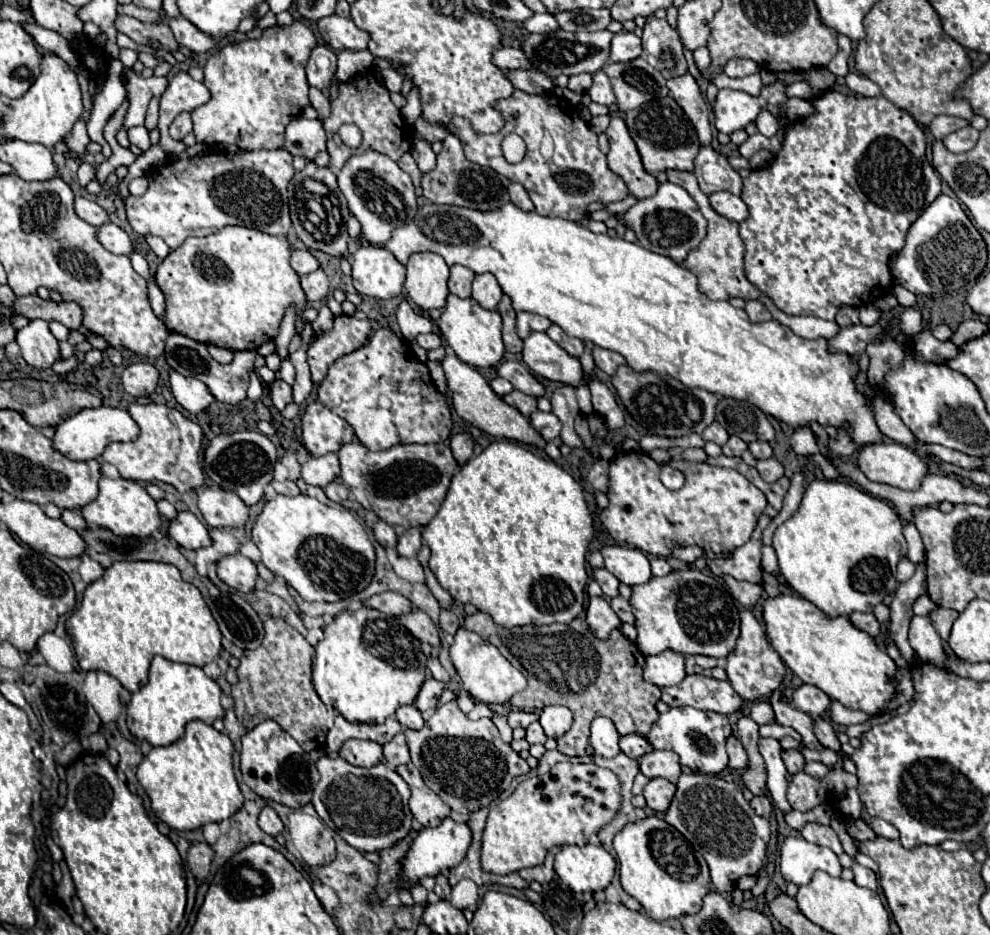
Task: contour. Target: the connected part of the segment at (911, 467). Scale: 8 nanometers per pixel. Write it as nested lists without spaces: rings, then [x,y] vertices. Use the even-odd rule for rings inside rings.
[[[896,442],[866,444],[858,454],[858,466],[870,480],[902,490],[920,488],[928,474],[928,464],[916,452]]]

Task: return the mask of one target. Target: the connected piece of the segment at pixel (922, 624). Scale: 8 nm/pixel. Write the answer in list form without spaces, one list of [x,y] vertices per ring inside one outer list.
[[[914,616],[910,622],[910,646],[916,654],[934,666],[944,666],[944,648],[938,632],[934,630],[928,616]]]

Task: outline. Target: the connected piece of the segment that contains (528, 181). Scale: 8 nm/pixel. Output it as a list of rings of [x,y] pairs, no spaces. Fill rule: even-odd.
[[[514,90],[514,96],[498,100],[496,108],[504,118],[504,128],[498,134],[478,134],[470,120],[462,120],[460,116],[450,120],[450,132],[458,134],[464,144],[464,156],[470,162],[484,168],[490,166],[508,180],[522,184],[538,214],[578,222],[584,220],[584,212],[590,202],[610,204],[624,200],[630,194],[624,180],[608,168],[606,156],[598,150],[598,136],[588,128],[572,104],[558,96],[530,96]],[[510,132],[522,136],[526,142],[526,156],[520,164],[508,164],[502,156],[500,144]]]

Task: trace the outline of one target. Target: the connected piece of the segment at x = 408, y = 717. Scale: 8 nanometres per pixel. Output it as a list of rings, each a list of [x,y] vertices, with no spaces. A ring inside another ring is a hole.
[[[400,706],[396,710],[396,720],[404,726],[404,728],[410,728],[410,730],[418,730],[424,726],[424,720],[422,720],[422,714],[418,712],[416,706]]]

